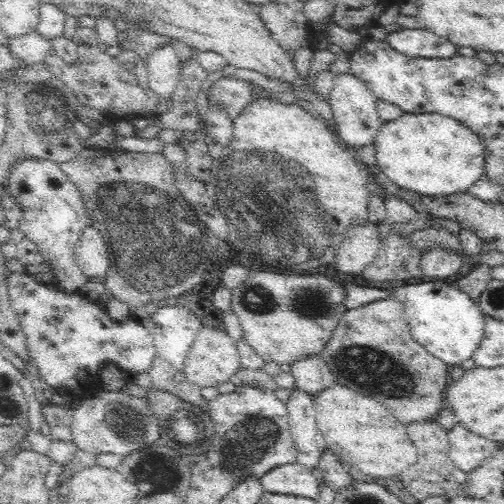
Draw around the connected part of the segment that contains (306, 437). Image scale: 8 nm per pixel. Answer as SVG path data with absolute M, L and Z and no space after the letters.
M293 386L288 400L284 402L288 411L289 432L297 449L297 463L314 469L327 448L323 435L318 430L311 394Z

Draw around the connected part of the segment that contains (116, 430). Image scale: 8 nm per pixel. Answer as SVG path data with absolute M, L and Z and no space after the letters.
M98 391L90 400L80 400L72 412L72 442L81 451L94 455L102 453L128 454L160 442L160 427L152 411L147 412L141 399L120 391Z

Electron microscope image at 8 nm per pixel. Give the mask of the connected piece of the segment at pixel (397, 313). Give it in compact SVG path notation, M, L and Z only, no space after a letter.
M392 296L347 310L320 355L342 386L378 400L404 424L432 418L444 404L448 366L412 340L404 304Z

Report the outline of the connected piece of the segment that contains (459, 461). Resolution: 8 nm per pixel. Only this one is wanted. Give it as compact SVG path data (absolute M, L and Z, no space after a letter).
M460 424L448 432L448 442L450 442L449 460L456 469L466 474L479 468L501 448L496 442L474 436L472 432L464 430Z

